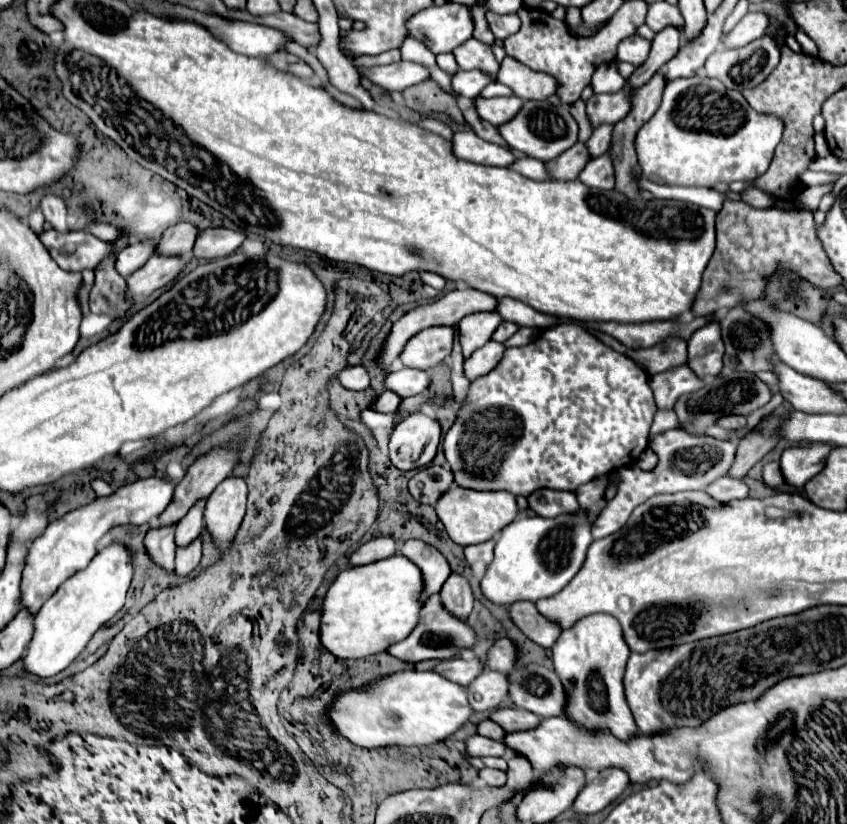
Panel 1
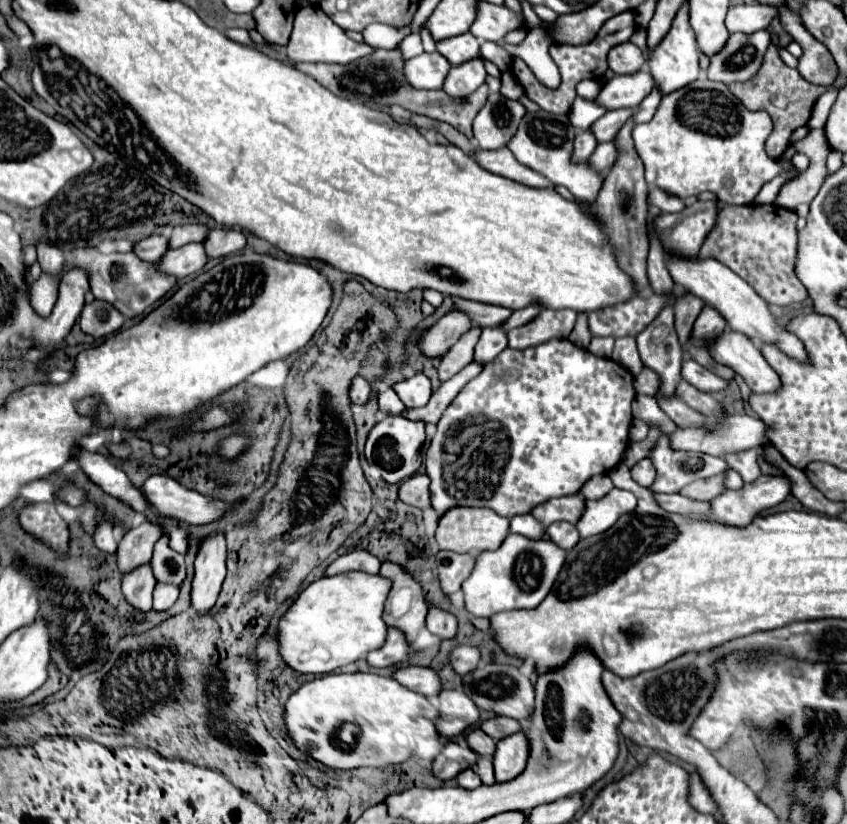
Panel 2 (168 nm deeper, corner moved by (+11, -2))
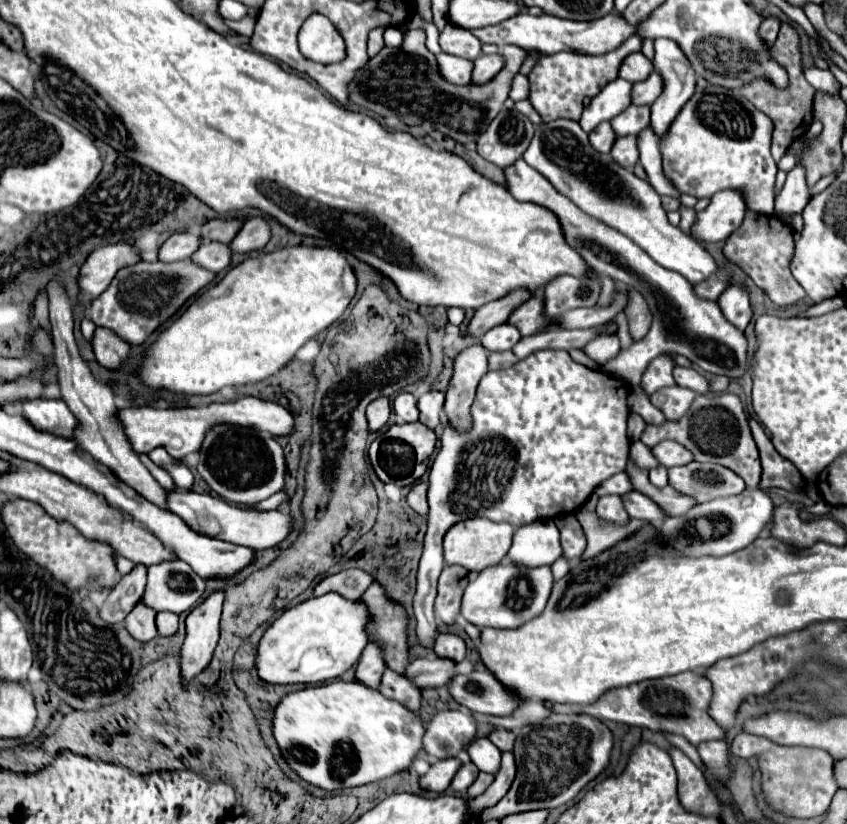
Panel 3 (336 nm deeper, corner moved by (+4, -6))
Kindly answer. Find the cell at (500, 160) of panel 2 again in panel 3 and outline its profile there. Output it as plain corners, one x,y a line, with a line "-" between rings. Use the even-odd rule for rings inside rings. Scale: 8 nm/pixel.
518,159
504,173
508,179
508,191
512,193
514,199
542,205
558,217
566,243
576,253
580,253
580,257
588,263
588,267
592,267
598,275
608,275
614,281
624,283
626,287
634,287
646,299
650,313
654,315
648,335
640,343
632,343
628,349
620,349
620,353
614,359
604,363
600,369
606,375
622,379
630,385
638,385
648,363
654,357
668,353
668,355
684,355
694,365
698,365
708,373
726,375
730,379
742,377
742,373
746,371
746,347
748,347
746,337
740,329
732,327
732,323
724,319
716,301
698,297
694,293
694,285
680,273
658,265
632,239
580,211
568,197
560,195
548,183
548,179
544,179
538,171
534,171
524,159

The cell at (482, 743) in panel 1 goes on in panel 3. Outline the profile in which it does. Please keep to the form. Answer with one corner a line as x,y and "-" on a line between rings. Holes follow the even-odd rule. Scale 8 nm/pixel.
442,759
442,761
430,761
428,773
420,777
420,787
426,791
444,793
448,789
448,783
452,781
452,775
456,775
456,767
460,767
458,759

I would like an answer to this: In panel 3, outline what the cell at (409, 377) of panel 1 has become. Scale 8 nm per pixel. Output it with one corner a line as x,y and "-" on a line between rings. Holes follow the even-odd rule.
428,391
424,395
420,395
418,399
418,409
420,409
420,421
430,427
430,429
436,429
442,419
440,419
440,413
442,413
442,407
444,407
444,393
442,391

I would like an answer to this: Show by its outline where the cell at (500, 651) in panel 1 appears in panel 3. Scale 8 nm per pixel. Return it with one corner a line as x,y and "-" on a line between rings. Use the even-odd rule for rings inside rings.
422,657
422,659
410,661
402,675
408,677
420,691
438,689
450,683
454,675
454,663
450,659

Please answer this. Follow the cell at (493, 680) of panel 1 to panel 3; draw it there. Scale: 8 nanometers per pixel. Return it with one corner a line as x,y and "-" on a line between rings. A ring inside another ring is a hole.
440,711
424,733
424,751
434,759
456,757
476,735
476,719
462,711

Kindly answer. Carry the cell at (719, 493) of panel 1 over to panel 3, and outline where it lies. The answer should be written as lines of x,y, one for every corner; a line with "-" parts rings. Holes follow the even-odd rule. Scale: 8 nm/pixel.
630,491
630,493
622,495
622,503
624,503
624,509
630,517
648,519
654,525
658,525
666,519
666,515
660,513
660,507
656,507
656,503
652,503
646,495
640,495
638,491

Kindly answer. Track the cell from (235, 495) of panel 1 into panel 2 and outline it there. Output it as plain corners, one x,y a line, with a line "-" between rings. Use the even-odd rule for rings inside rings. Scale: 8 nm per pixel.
217,531
211,537
199,541
199,553
195,559
195,579
191,591
191,605
199,613
205,613
209,607
213,607
227,573
225,561
227,561
225,533

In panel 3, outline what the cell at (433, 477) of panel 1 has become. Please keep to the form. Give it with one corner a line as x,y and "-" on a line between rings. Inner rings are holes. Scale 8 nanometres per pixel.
424,481
416,483
410,493
408,493
408,505
418,513
418,515
428,515
428,503
426,503
426,489
428,485

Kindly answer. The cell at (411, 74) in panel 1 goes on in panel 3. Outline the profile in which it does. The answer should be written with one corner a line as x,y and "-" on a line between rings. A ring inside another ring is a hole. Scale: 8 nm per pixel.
440,53
438,63
440,63
440,71
444,73
444,79
448,79
448,83
456,83
456,85
468,85
470,83
472,67
474,67
474,63
470,59

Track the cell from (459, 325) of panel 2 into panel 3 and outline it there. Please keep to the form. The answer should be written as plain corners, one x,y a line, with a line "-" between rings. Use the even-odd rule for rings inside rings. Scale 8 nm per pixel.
516,289
516,291
510,291
504,299
498,299
498,301
492,301
484,307
480,307
474,315
474,319
470,321
470,335
472,337
482,337
488,329
496,327
496,325
502,325
508,321
508,317
512,315
512,311
516,307
520,307
522,303
526,303
532,295
528,295
528,291
524,289

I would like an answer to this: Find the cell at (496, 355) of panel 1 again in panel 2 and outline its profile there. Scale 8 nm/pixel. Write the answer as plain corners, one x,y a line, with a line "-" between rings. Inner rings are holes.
485,327
475,347
475,363
491,363
507,347
507,333
499,327

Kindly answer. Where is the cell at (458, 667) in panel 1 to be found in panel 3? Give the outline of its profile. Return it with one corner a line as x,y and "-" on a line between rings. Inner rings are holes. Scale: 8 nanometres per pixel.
386,669
378,691
384,697
402,703
410,711
418,711
420,709
422,693
416,691
416,687
412,687
412,683
408,683
408,679
404,679
404,675
400,675
400,673
394,673
394,671
388,671

